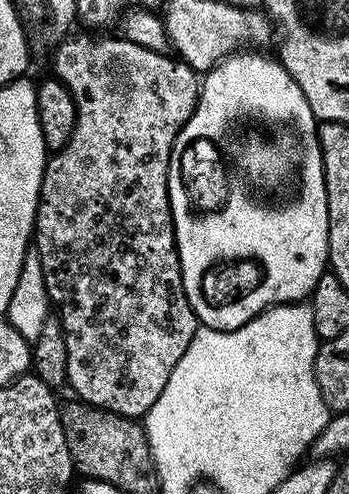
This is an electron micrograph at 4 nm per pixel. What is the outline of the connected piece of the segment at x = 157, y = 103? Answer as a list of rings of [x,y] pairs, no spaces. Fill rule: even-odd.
[[[72,32],[58,42],[53,49],[53,54],[55,53],[54,76],[63,81],[65,87],[69,87],[73,95],[73,103],[77,107],[77,127],[73,127],[73,135],[69,143],[65,143],[63,149],[52,152],[47,158],[39,192],[39,206],[35,212],[33,247],[40,256],[48,299],[59,322],[63,325],[65,355],[67,356],[67,385],[75,392],[72,394],[86,405],[95,406],[96,409],[105,409],[108,413],[116,413],[122,417],[143,419],[153,407],[153,403],[161,399],[161,391],[165,391],[165,383],[169,383],[169,375],[173,375],[173,367],[177,367],[181,355],[185,355],[195,334],[191,330],[191,320],[196,315],[187,301],[183,286],[183,272],[179,262],[179,248],[175,242],[175,220],[171,214],[167,176],[173,143],[181,127],[185,127],[185,123],[193,115],[195,104],[199,102],[201,77],[184,61],[167,53],[158,53],[141,47],[137,43],[128,41],[122,35],[94,37],[91,34],[94,32],[83,32],[87,33]]]

